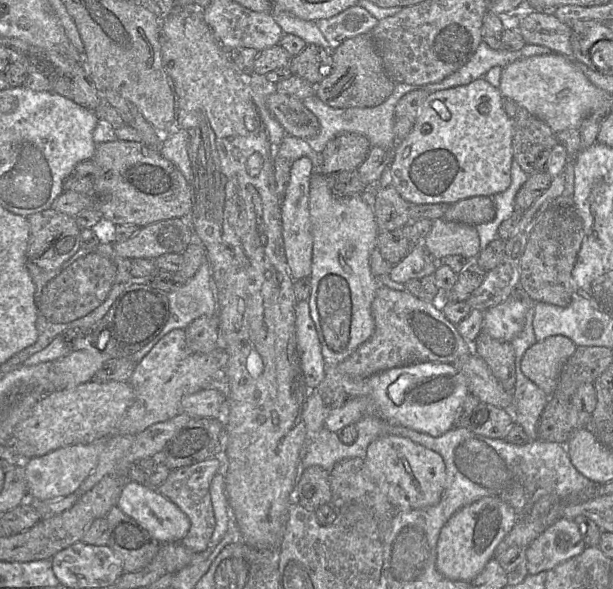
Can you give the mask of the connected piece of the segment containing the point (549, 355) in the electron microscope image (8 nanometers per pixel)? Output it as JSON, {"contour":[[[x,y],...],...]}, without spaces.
{"contour":[[[553,335],[532,345],[521,361],[523,373],[548,397],[555,392],[563,366],[577,345],[567,336]]]}

